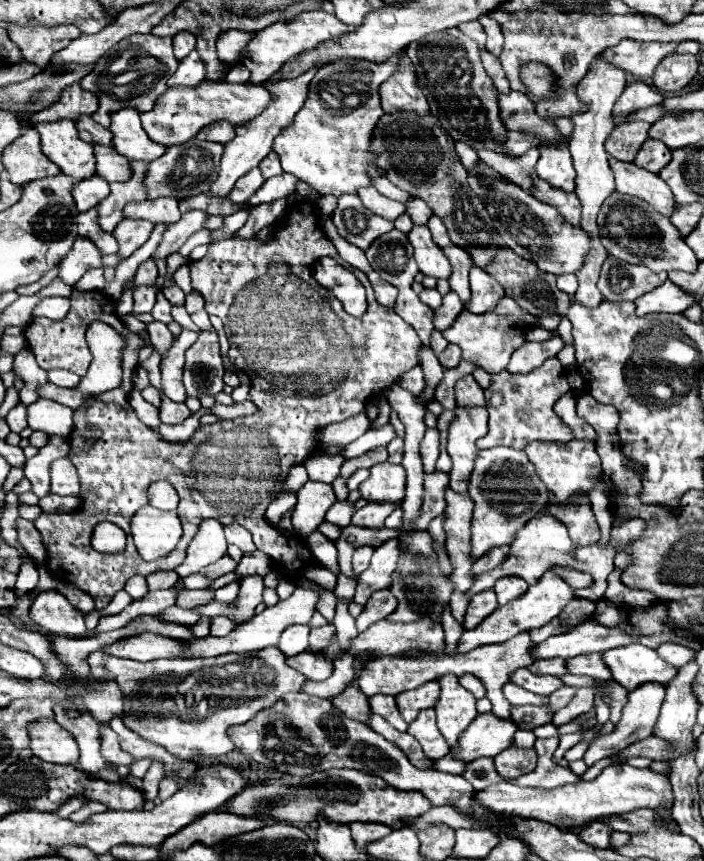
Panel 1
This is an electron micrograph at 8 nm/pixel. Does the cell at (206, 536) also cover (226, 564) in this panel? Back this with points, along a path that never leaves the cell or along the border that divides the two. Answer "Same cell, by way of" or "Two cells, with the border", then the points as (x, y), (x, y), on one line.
Two cells, with the border (182, 580), (193, 573), (202, 571), (205, 567), (220, 560), (223, 555), (228, 554)

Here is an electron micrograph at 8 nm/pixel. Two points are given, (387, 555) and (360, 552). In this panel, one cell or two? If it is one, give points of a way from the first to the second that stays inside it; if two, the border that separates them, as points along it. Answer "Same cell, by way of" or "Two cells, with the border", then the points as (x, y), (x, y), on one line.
Two cells, with the border (359, 576), (361, 575), (361, 573), (363, 573), (363, 571), (365, 571), (365, 569), (367, 569), (367, 567), (369, 567), (374, 553), (374, 548)

